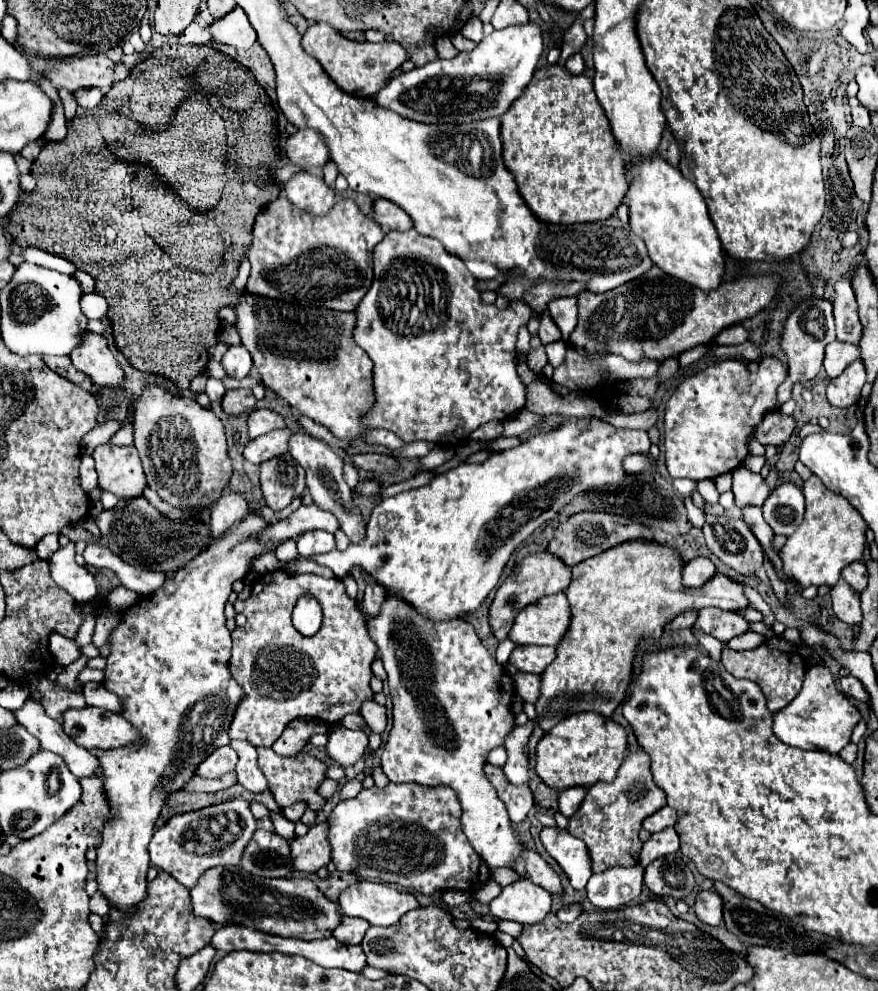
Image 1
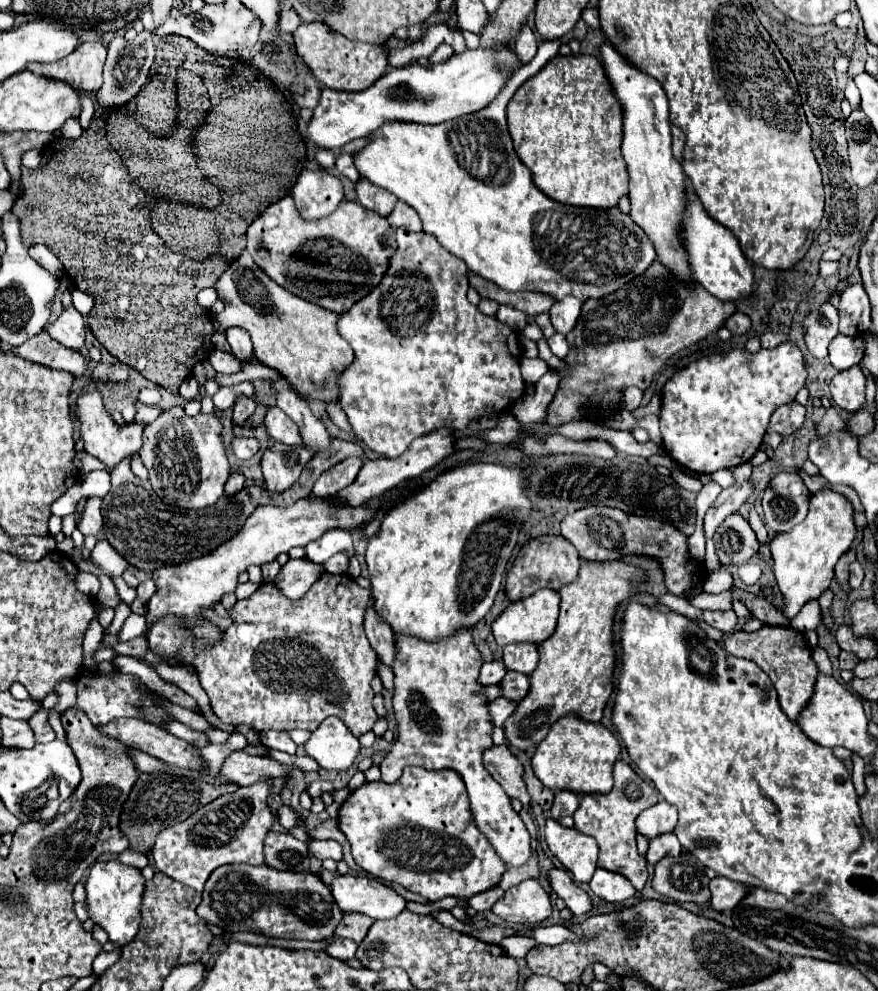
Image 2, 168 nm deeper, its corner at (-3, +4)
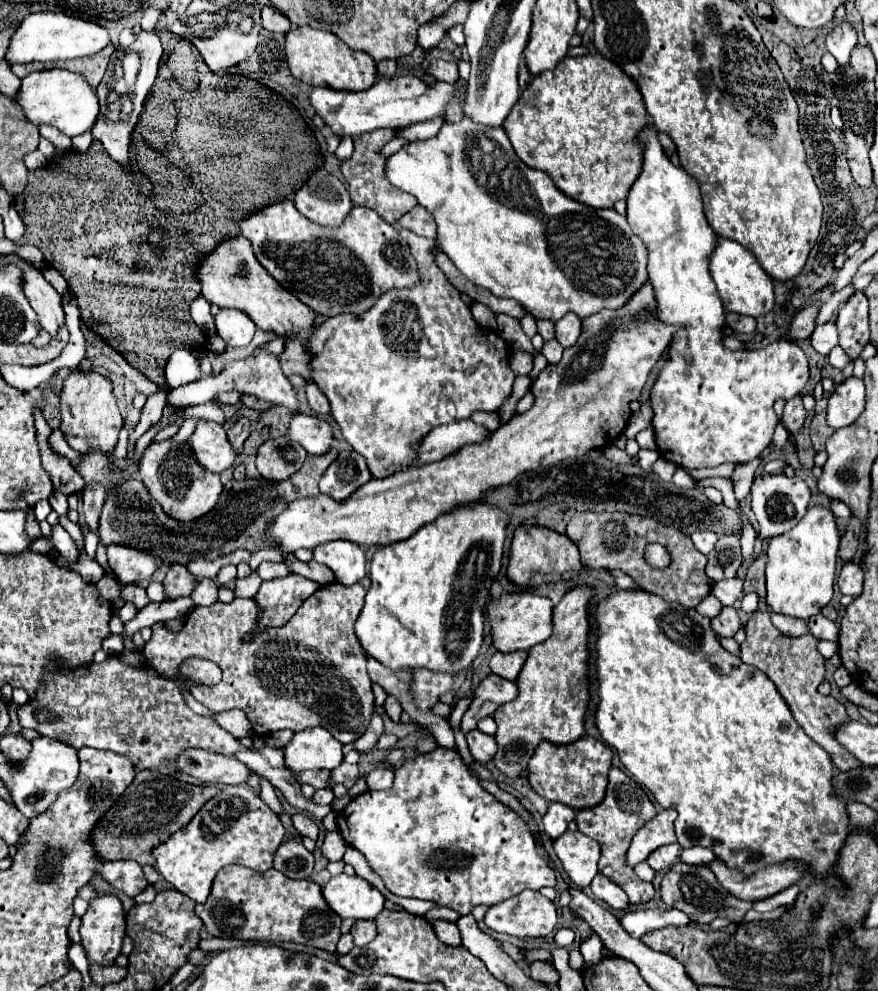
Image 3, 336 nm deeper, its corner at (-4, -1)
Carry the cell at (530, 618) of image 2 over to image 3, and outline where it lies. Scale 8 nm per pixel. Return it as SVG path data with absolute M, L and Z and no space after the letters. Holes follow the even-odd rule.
M526 591L526 593L512 593L512 595L500 595L498 599L492 599L488 603L488 619L492 625L492 643L500 653L510 653L544 643L548 635L552 635L552 601L548 597L542 597L538 593Z

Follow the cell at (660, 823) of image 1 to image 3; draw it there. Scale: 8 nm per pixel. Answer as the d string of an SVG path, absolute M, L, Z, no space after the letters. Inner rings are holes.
M660 809L654 819L650 819L642 829L638 829L638 833L634 835L632 845L628 849L628 865L636 867L654 849L676 843L674 821L676 821L676 811Z

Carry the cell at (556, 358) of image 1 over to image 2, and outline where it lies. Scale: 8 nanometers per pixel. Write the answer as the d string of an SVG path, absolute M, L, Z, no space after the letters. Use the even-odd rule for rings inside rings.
M555 332L551 338L547 338L547 344L549 344L551 352L553 352L557 358L565 358L565 356L567 356L569 346L567 346L567 340L565 340L563 334L557 334L557 332Z

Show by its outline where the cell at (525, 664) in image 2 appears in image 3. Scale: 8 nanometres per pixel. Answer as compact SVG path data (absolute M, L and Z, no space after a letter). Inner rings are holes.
M512 651L512 653L494 653L490 659L490 669L492 673L508 679L508 681L516 681L516 677L520 675L520 669L524 667L528 653L526 651Z

